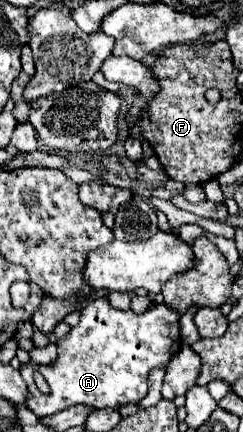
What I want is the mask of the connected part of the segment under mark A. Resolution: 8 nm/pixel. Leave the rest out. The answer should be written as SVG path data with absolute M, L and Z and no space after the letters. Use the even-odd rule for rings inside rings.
M93 300L91 304L87 304L87 308L83 308L81 312L81 320L75 328L71 328L63 338L57 338L57 360L51 364L21 364L19 372L23 376L23 380L27 382L27 402L25 406L35 412L37 416L51 416L55 412L67 410L75 404L83 404L89 406L93 410L103 410L103 408L113 408L119 410L125 404L137 404L145 398L147 394L147 374L149 370L153 370L159 364L167 364L177 348L179 348L179 314L173 312L171 308L167 308L165 304L153 304L149 308L149 312L137 316L133 310L117 310L111 308L107 300ZM39 370L43 374L43 378L47 380L51 394L45 396L37 390L35 382L33 382L33 372Z

